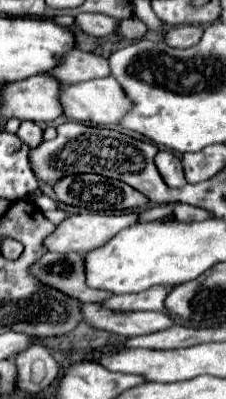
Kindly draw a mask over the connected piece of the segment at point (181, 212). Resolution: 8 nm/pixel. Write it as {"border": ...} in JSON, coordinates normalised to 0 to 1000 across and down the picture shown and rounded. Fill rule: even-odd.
{"border":[[[779,514],[770,519],[770,549],[805,559],[850,559],[850,554],[912,554],[929,544],[920,529],[894,529],[885,519],[841,519],[841,514]]]}

